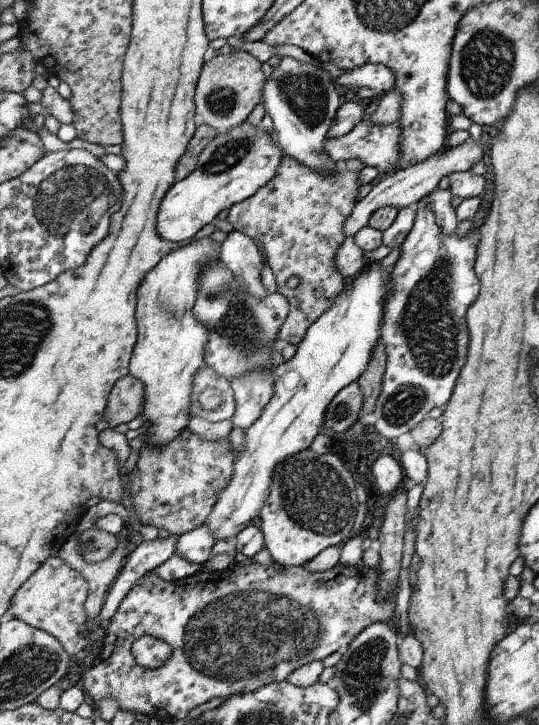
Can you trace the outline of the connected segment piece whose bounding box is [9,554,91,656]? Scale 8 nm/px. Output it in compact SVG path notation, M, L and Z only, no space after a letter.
M56 554L51 555L13 596L9 617L23 620L26 624L33 625L50 633L50 636L57 637L70 656L78 654L80 650L91 645L89 639L78 638L78 630L86 622L84 600L88 600L86 596L89 596L88 583L89 581L72 565L66 564Z

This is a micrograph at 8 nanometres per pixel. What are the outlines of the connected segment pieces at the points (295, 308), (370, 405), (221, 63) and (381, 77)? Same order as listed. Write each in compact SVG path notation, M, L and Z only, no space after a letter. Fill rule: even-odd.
M284 155L282 164L278 166L276 176L266 186L256 191L254 196L233 204L229 208L227 217L234 230L243 232L255 242L260 242L264 248L265 262L273 270L276 278L277 292L283 294L289 302L288 312L284 324L280 327L279 339L283 343L300 344L306 336L306 331L314 324L334 302L338 294L344 292L348 280L337 271L336 253L344 242L344 224L356 204L360 188L358 184L358 173L350 172L342 164L336 172L320 174L291 156ZM290 276L300 278L296 288L288 288L286 282Z
M378 338L378 344L372 350L372 358L368 362L368 368L360 374L360 378L357 380L360 388L362 388L362 394L364 394L363 407L359 418L374 410L374 404L376 404L378 396L380 396L385 366L386 348L382 338Z
M239 50L216 54L210 62L204 63L195 88L195 111L199 123L207 124L219 133L242 124L261 102L264 82L262 63L252 54Z
M366 63L360 68L347 70L336 82L341 88L344 86L354 90L368 88L382 96L394 89L395 80L394 72L384 64Z

